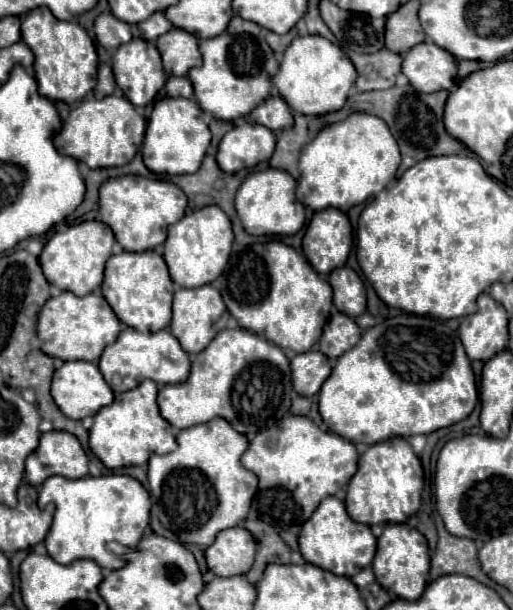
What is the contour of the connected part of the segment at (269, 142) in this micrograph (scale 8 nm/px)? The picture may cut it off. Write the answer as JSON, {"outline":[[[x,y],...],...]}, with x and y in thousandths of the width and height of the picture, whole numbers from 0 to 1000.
{"outline":[[[476,200],[456,207],[437,220],[425,239],[425,269],[437,282],[452,285],[476,275],[495,275],[499,269],[526,262],[534,249],[534,216],[519,207]]]}

